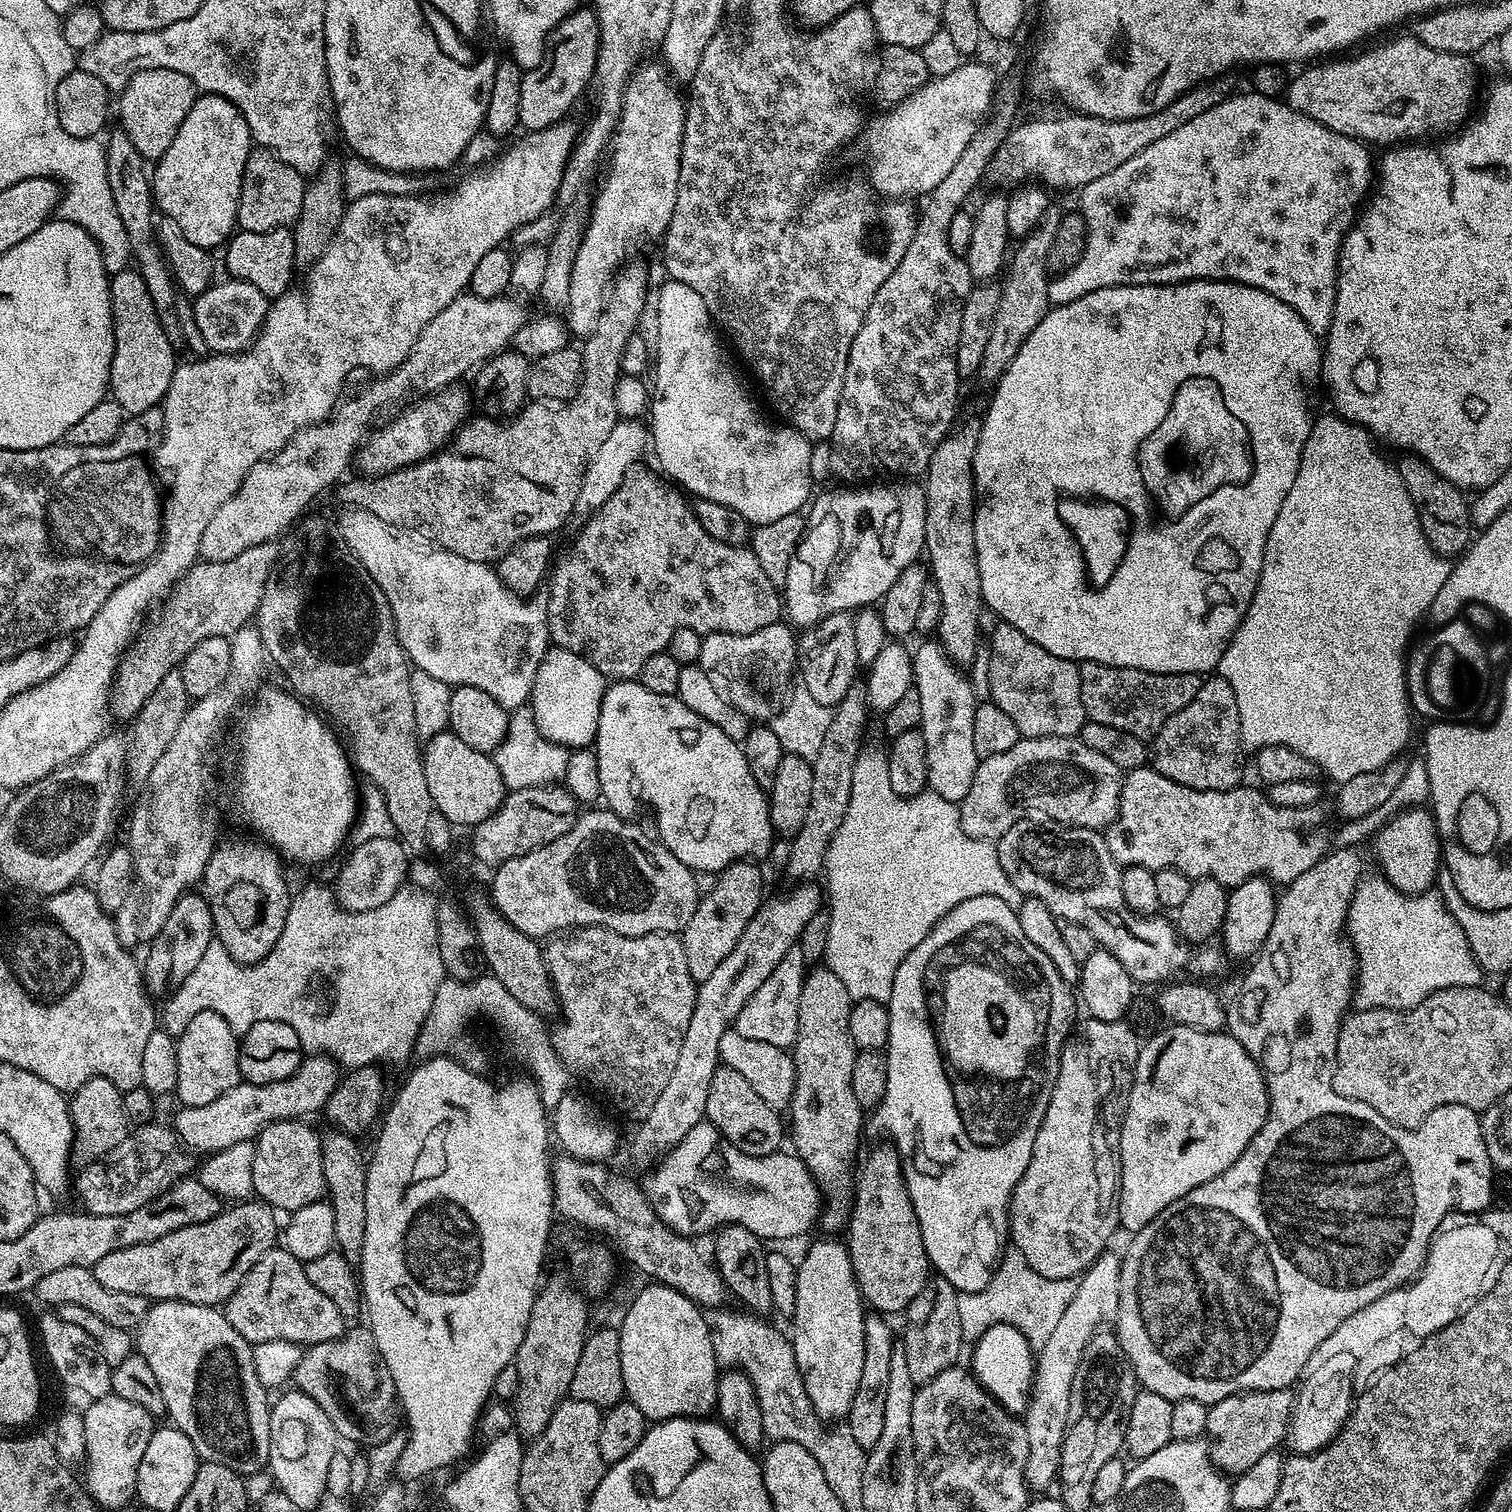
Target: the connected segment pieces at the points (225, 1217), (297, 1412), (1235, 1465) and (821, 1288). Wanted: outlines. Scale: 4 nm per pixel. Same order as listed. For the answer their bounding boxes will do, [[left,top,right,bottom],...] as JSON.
[[92,1198,278,1305],[267,1390,338,1510],[1206,1388,1294,1478],[790,1238,866,1422]]

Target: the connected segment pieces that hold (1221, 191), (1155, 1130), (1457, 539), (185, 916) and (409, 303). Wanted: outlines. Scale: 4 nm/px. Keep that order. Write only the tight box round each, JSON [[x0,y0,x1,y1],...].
[[1049,90,1374,337],[1116,1024,1268,1234],[1398,454,1474,557],[142,894,213,997],[91,118,578,642]]

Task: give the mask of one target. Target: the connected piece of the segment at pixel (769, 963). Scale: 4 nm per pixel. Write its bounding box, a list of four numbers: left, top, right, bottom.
[632,882,822,1164]

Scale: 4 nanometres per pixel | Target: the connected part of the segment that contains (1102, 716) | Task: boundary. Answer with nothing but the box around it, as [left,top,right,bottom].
[1080,662,1202,741]

